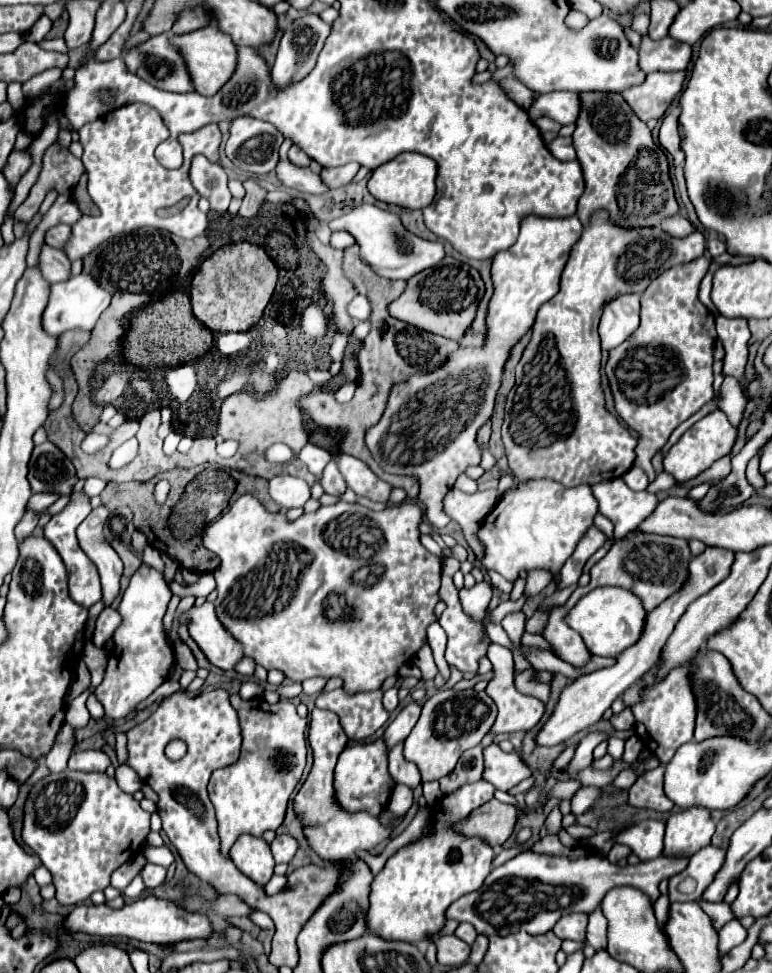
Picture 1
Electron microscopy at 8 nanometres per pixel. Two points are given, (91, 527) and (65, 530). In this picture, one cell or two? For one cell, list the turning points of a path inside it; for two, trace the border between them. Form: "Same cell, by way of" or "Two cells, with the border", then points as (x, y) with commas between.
Two cells, with the border (93, 510), (93, 513), (79, 525), (79, 528), (76, 530), (76, 536), (78, 537), (81, 549), (97, 566), (100, 581)

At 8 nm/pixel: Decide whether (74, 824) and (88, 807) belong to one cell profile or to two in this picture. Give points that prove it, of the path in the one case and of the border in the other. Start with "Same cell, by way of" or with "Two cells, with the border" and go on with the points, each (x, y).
Same cell, by way of (83, 816)

